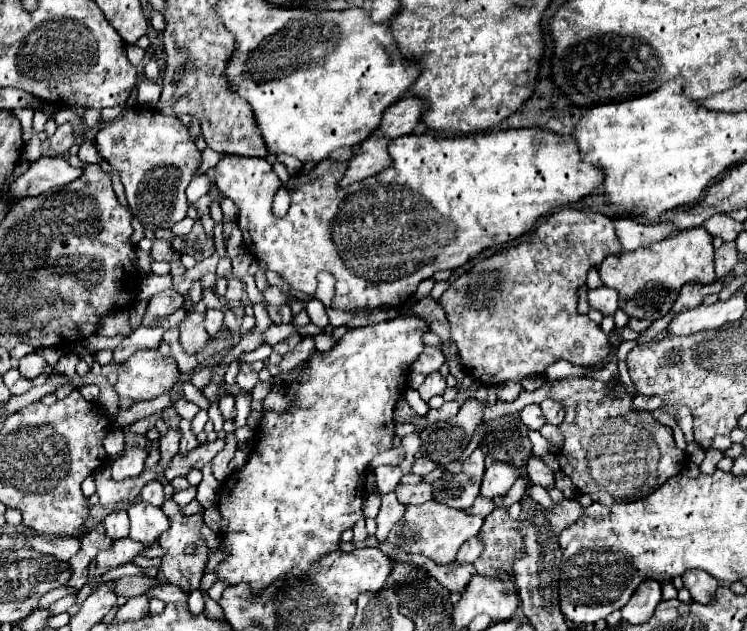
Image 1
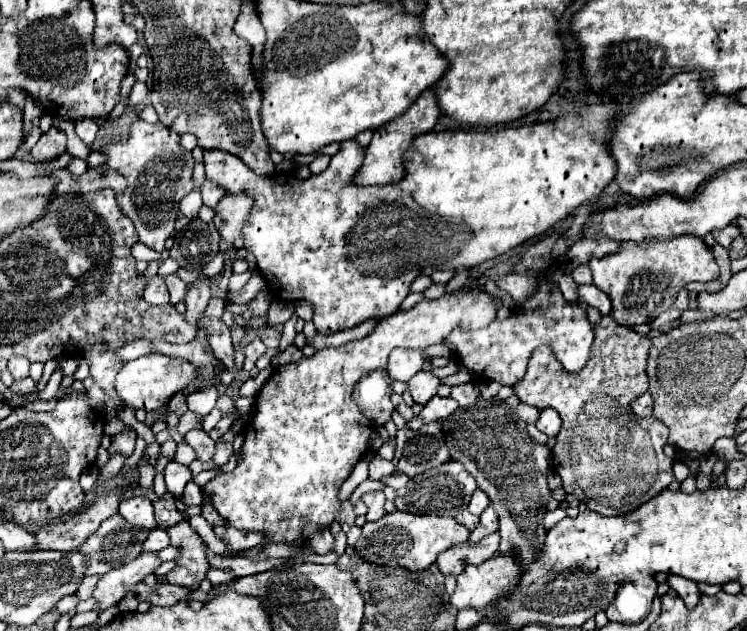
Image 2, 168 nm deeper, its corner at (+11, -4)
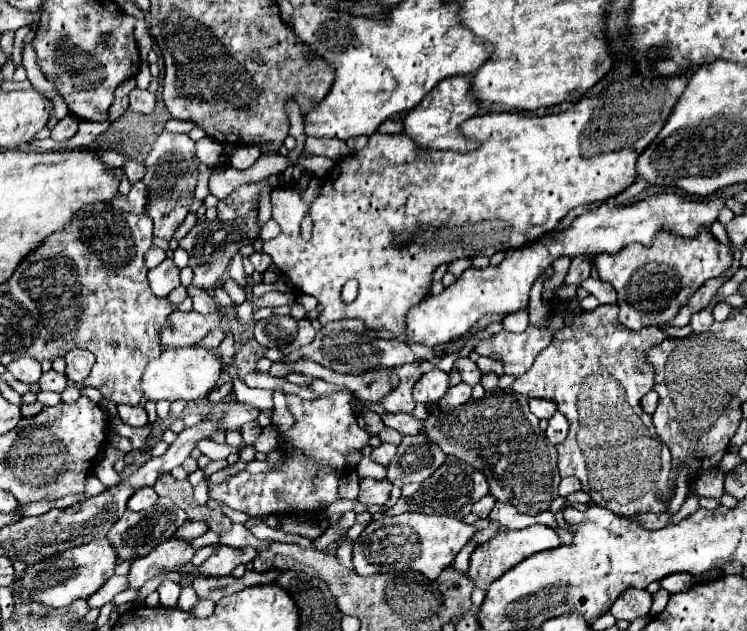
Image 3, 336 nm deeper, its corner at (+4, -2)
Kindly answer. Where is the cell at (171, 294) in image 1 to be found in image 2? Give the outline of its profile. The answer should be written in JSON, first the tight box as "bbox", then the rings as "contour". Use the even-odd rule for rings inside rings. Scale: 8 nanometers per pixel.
{"bbox":[144,275,168,305],"contour":[[[154,275],[148,279],[146,283],[146,289],[144,289],[144,301],[152,303],[152,305],[162,305],[162,303],[168,303],[168,289],[166,289],[166,283],[164,283],[164,277],[162,275]]]}

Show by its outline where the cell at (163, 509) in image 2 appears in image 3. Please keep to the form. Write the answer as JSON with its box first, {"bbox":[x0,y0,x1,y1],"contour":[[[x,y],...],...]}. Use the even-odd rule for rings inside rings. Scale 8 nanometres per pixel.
{"bbox":[107,497,187,565],"contour":[[[159,497],[159,501],[149,511],[141,511],[141,513],[125,511],[123,517],[119,521],[115,521],[107,533],[107,541],[111,541],[111,545],[117,551],[117,565],[123,561],[135,561],[143,555],[147,555],[155,545],[171,539],[173,531],[177,527],[181,527],[185,521],[187,521],[185,511],[179,509],[173,501],[167,501],[163,497]]]}

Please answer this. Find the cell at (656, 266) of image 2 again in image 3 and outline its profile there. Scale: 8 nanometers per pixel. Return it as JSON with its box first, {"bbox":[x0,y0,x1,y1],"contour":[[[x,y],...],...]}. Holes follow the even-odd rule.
{"bbox":[595,229,731,329],"contour":[[[703,229],[699,237],[671,237],[669,233],[657,233],[651,247],[627,245],[615,255],[599,253],[595,257],[595,269],[603,281],[609,281],[617,291],[619,323],[627,329],[643,329],[647,325],[665,325],[677,311],[687,305],[689,297],[713,277],[721,277],[731,267],[731,249],[721,245],[709,229]]]}

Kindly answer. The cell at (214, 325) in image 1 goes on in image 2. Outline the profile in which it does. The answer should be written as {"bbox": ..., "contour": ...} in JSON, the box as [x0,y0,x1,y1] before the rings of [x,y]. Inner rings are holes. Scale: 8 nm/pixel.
{"bbox":[206,297,226,319],"contour":[[[212,297],[208,307],[206,307],[206,315],[208,317],[214,317],[214,319],[220,319],[222,313],[224,313],[224,307],[226,307],[226,299],[222,297]]]}

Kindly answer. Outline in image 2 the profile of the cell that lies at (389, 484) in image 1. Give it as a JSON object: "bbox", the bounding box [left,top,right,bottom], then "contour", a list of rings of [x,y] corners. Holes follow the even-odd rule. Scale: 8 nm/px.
{"bbox":[370,453,394,479],"contour":[[[378,453],[370,459],[370,479],[382,479],[386,475],[394,473],[394,465],[386,459],[382,459]]]}

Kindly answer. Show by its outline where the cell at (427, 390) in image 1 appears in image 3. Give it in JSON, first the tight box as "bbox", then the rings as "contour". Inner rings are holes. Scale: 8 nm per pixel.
{"bbox":[413,369,449,403],"contour":[[[441,369],[425,373],[413,387],[413,399],[419,403],[437,403],[449,387],[449,377]]]}

